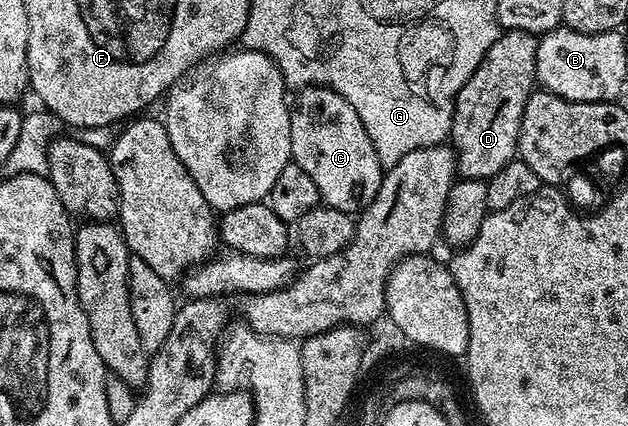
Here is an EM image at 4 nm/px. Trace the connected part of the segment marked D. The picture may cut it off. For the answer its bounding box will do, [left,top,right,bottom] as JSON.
[450,31,537,180]

